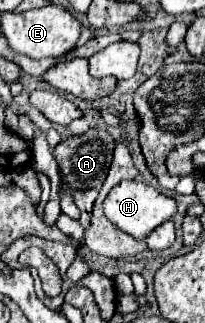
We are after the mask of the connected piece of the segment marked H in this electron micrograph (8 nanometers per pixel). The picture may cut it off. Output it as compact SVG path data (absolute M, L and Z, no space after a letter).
M138 181L118 183L116 187L112 187L108 197L104 199L104 215L120 231L132 235L134 239L146 237L148 233L152 233L152 229L156 229L156 225L162 225L164 221L172 219L174 213L176 213L176 201L172 197L166 197L160 191L156 191L154 187L150 187L146 183L138 183Z

